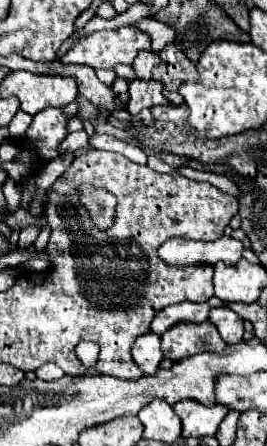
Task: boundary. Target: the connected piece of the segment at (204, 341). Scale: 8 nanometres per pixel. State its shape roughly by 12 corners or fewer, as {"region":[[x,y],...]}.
{"region":[[210,320],[178,322],[162,334],[172,362],[226,346]]}

